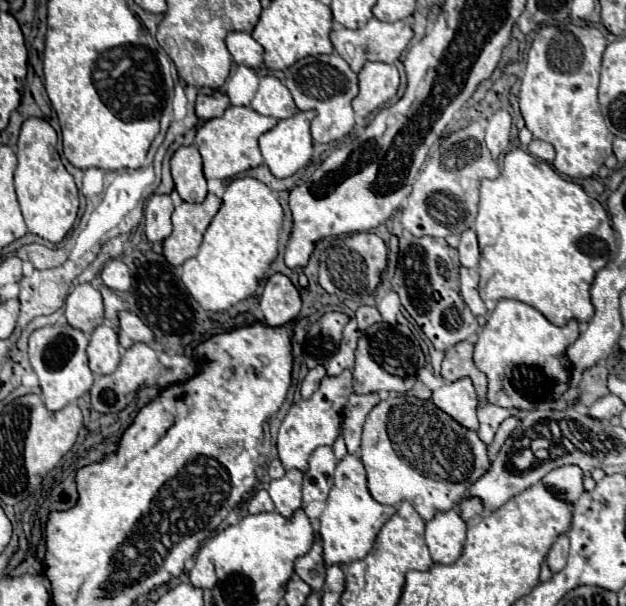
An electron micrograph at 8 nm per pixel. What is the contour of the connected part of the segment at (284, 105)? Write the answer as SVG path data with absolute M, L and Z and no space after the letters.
M271 75L261 77L259 89L251 101L251 107L257 113L269 115L275 119L287 119L299 111L289 89L277 77L271 77Z

